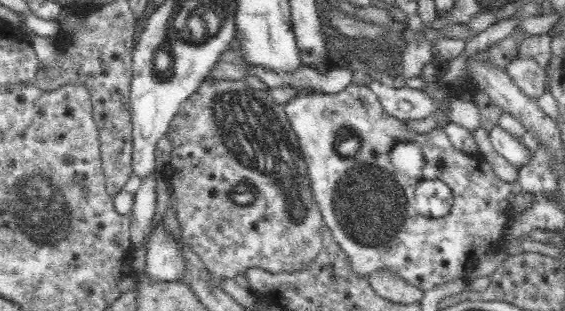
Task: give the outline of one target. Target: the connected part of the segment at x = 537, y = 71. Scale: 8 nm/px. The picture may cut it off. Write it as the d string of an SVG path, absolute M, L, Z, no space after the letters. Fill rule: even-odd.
M519 54L506 66L507 74L529 98L538 100L544 94L546 83L545 69L533 58Z

